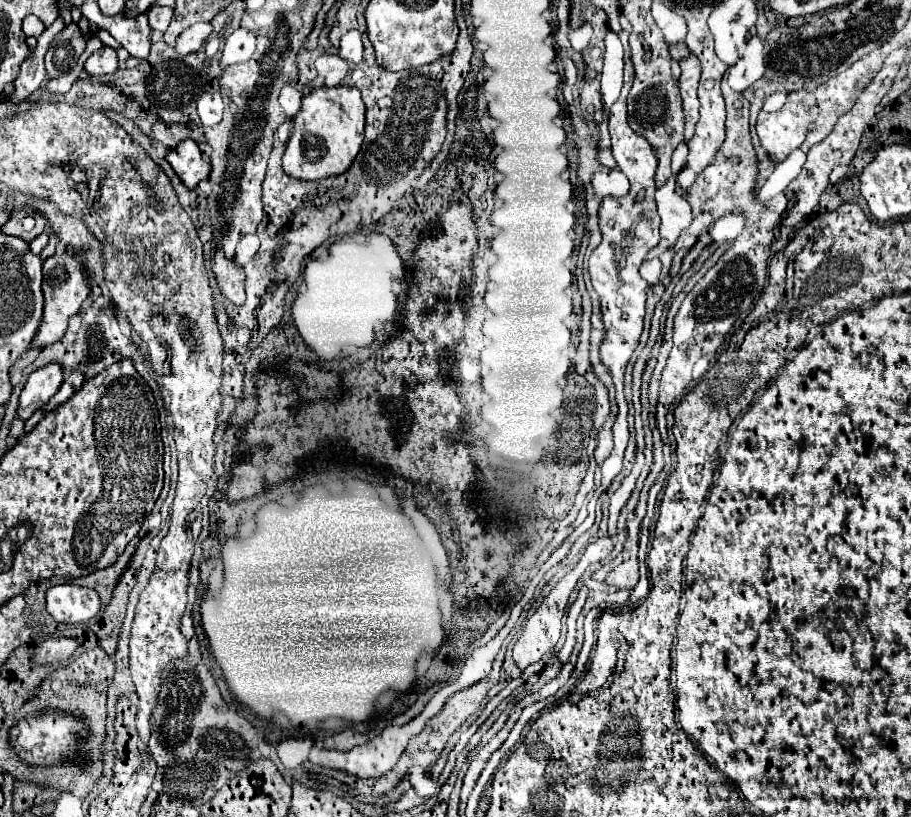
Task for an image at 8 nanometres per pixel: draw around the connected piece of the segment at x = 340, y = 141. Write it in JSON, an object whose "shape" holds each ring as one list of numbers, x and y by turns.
{"shape":[[341,85,333,89,321,87,321,89,313,89,309,95,303,97,303,105,299,113,293,117,293,121,295,121,295,133,285,145,283,171,299,181,319,181,325,177,343,175,357,157,365,131,365,103,355,87,341,87]]}

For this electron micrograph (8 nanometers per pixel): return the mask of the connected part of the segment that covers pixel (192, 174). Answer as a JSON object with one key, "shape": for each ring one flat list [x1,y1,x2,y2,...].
{"shape":[[193,139,181,141,175,149,171,149,167,153,167,161,171,163,171,167,175,169,175,173,179,175,179,179,189,187,197,187,199,181,207,179,211,173,211,165,209,161,205,161,199,145]]}

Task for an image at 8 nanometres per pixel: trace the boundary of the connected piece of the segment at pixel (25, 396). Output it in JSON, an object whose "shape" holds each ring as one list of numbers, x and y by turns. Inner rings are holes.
{"shape":[[49,363,33,371,19,397,19,417,29,419,37,407,43,407,61,387,63,367,59,363]]}

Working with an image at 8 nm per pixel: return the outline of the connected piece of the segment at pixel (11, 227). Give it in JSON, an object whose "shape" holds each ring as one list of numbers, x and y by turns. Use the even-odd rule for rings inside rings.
{"shape":[[23,207,23,209,15,209,11,219,1,229,3,229,3,233,21,237,21,239,25,239,29,243,33,237,43,233,45,227,47,227,45,213,35,211,31,207]]}

